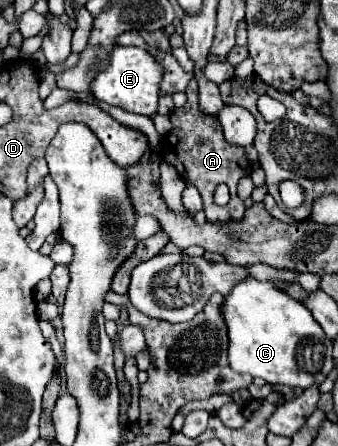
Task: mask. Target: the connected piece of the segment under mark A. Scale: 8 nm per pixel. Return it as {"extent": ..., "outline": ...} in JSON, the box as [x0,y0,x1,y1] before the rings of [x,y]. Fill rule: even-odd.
{"extent":[163,79,251,223],"outline":[[[193,79],[189,81],[185,93],[189,97],[185,107],[173,109],[173,113],[169,115],[175,131],[173,131],[171,139],[167,139],[165,145],[163,145],[163,161],[169,163],[171,167],[175,167],[177,173],[185,179],[185,183],[191,183],[199,189],[199,193],[203,197],[207,221],[213,221],[213,223],[217,223],[217,221],[225,223],[229,219],[239,221],[243,217],[245,203],[237,195],[237,181],[251,173],[251,165],[245,157],[243,147],[229,147],[229,143],[223,139],[223,131],[219,131],[217,117],[199,115],[197,87],[195,87]],[[219,183],[225,183],[231,191],[231,201],[225,207],[219,207],[213,201],[213,195],[215,195],[215,189],[217,189]]]}

